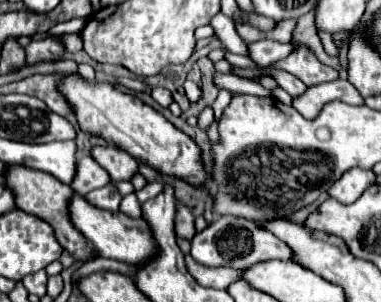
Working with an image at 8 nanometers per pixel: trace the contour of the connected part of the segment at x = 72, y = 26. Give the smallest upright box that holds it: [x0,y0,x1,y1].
[49,20,87,36]

